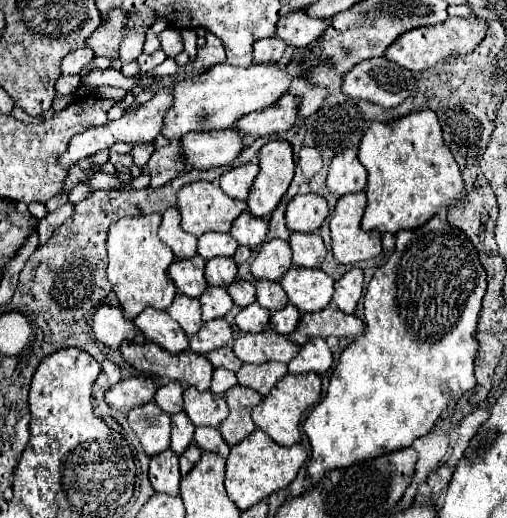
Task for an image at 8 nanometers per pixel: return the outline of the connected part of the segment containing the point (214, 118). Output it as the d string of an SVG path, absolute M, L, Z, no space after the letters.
M303 60L283 62L263 62L251 64L249 68L235 68L231 64L217 64L203 74L185 78L173 86L173 106L165 116L163 136L171 142L179 142L189 132L209 132L231 128L239 118L249 112L269 108L275 104L299 76L307 74L309 64Z

